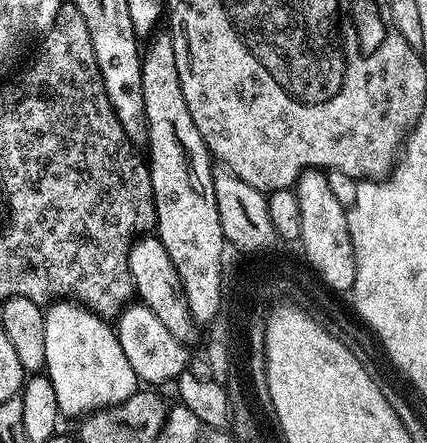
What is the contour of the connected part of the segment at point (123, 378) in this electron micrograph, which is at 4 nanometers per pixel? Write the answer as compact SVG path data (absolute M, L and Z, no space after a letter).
M55 302L45 309L44 365L63 417L85 417L122 404L139 387L138 375L128 366L124 350L120 350L118 333L102 317L73 302Z

